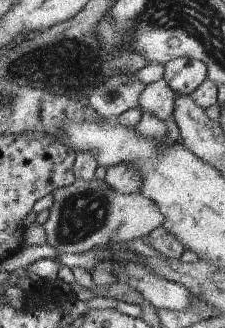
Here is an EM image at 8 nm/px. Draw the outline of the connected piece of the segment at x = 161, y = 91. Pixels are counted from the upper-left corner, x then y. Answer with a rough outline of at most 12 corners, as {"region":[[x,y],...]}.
{"region":[[163,78],[145,85],[137,110],[163,122],[171,117],[175,93]]}

